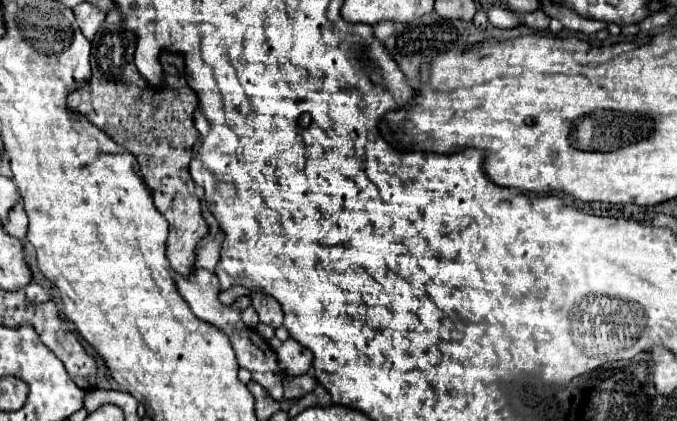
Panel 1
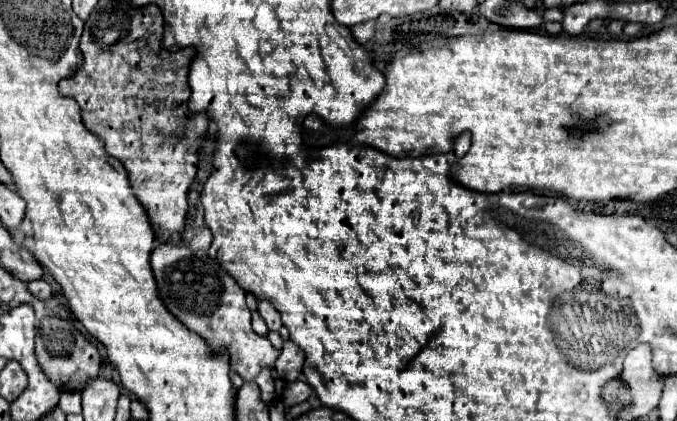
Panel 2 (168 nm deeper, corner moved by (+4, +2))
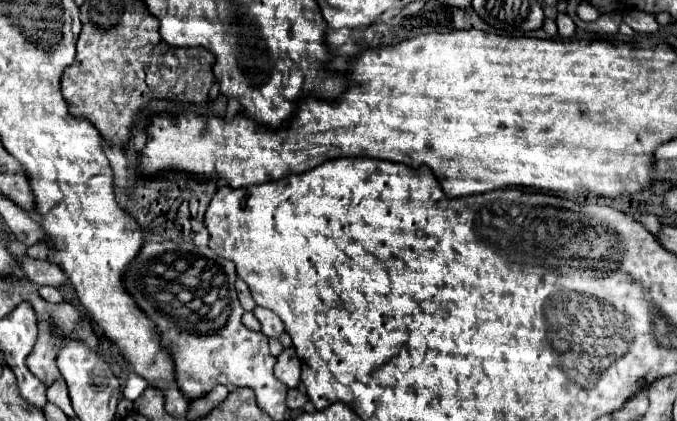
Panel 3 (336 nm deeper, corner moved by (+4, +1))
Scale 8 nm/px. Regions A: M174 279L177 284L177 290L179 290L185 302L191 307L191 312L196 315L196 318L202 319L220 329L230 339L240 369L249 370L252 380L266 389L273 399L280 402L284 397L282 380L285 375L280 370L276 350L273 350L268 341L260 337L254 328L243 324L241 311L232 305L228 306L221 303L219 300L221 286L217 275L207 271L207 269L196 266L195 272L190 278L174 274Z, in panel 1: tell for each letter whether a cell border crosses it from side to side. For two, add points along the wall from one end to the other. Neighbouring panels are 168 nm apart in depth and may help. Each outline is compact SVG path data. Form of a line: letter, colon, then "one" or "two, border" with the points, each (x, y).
A: one

